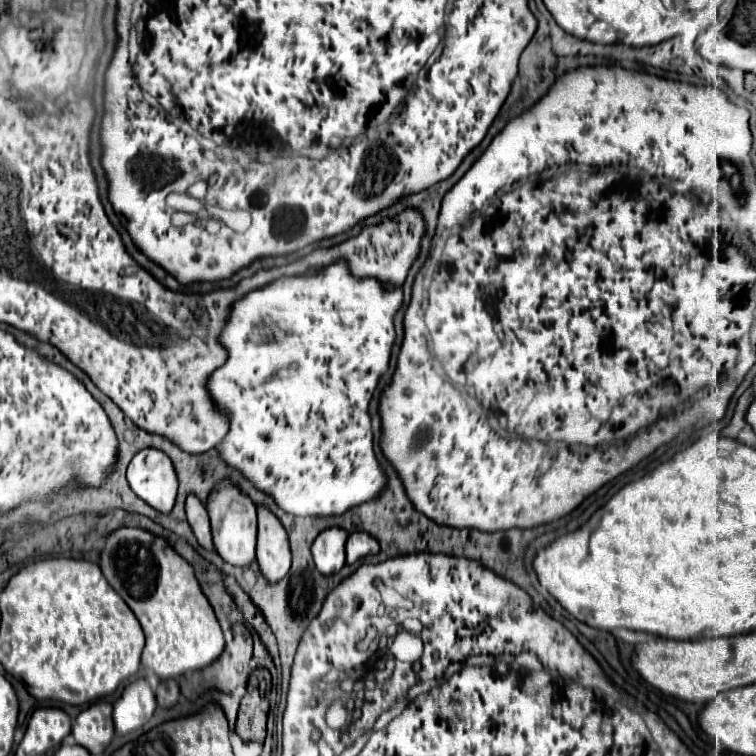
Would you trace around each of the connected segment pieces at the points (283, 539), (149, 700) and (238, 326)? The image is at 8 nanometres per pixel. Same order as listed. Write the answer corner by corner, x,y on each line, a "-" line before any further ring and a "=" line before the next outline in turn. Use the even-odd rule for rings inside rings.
258,505
258,545
256,559
270,583
280,581
290,569
288,535
280,519
264,505
=
146,679
130,683
122,697
114,703
114,727
118,735
126,735
142,727
156,709
156,697
=
338,261
318,273
308,273
304,277
286,277
278,279
272,285
266,285
262,289
250,291
244,299
236,301
232,305
232,315
220,335
220,343
228,345
230,359
212,373
208,381
208,389
212,393
214,403
230,415
230,433
220,443
220,457
230,463
232,467
240,469
246,479
250,479
258,489
270,493
276,503
292,515
298,517
322,517
322,515
342,515
350,507
366,503
368,499
374,499
380,495
386,487
386,475
382,473
374,451
372,451
372,429
370,429
370,415
368,406
373,397
374,387
380,379
380,375
388,369
390,351
394,345
394,313
398,311
402,303
402,289
396,287
392,291
386,291
384,285
376,279
356,279
350,275
348,265
344,261

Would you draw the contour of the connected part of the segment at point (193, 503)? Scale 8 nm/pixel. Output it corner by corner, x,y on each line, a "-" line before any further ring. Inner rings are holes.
188,495
186,517
188,517
188,523
190,523
192,531
194,531
194,535
198,537
198,543
204,549
212,551
214,545
212,545
212,535
210,535
210,519
208,519
204,503
196,495

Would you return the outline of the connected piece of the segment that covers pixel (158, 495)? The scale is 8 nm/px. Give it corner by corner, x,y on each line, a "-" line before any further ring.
140,449
128,465
128,483
132,491
148,505
170,513
178,493
178,479
170,457
160,449

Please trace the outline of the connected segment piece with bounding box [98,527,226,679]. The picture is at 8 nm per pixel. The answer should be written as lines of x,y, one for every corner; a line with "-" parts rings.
120,527
106,535
106,543
100,551
98,565
110,587
126,601
126,605
130,605
130,609
142,625
142,631
146,635
146,645
142,651
144,667
154,669
154,673
160,679
176,679
188,671
204,669
220,657
226,643
214,609
200,589
200,583
194,575
194,567
184,557
180,557
166,539
140,527

